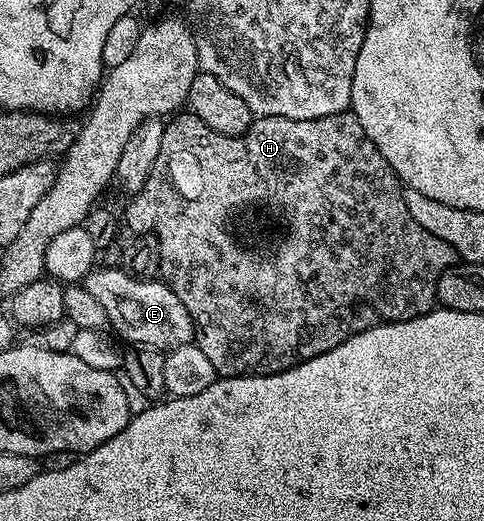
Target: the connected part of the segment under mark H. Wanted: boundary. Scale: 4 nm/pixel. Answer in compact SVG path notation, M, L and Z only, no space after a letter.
M189 111L179 112L171 121L174 122L169 122L166 125L164 139L160 139L160 155L156 155L156 163L152 163L152 171L148 175L144 187L139 193L135 193L129 198L130 206L126 209L126 217L124 213L124 221L125 224L126 221L130 224L131 230L129 232L131 234L141 235L143 233L153 233L154 238L160 243L160 259L162 260L160 270L161 280L165 281L167 287L173 291L176 299L180 299L180 303L184 303L184 307L188 307L188 315L192 315L194 328L198 332L196 344L204 351L204 355L208 355L208 359L212 362L214 372L219 378L263 377L264 375L272 375L273 373L282 373L285 369L291 369L292 366L300 364L301 361L307 361L324 351L332 351L336 347L340 347L340 343L344 343L349 337L354 337L366 329L371 329L377 325L389 325L392 321L407 321L413 317L424 315L435 308L440 275L444 275L444 271L450 268L451 265L459 264L460 258L458 252L452 247L448 247L448 243L444 243L444 239L436 239L436 235L424 231L424 227L420 227L420 223L416 223L416 219L412 219L412 214L408 211L404 186L399 181L398 174L386 162L384 155L380 155L376 143L372 143L372 139L368 139L364 127L360 127L360 119L356 119L353 112L347 111L321 117L320 119L304 119L303 121L288 119L287 117L258 117L248 127L248 131L243 133L241 137L220 135L216 131L212 131L212 127L208 127L208 123L204 123L195 113Z

